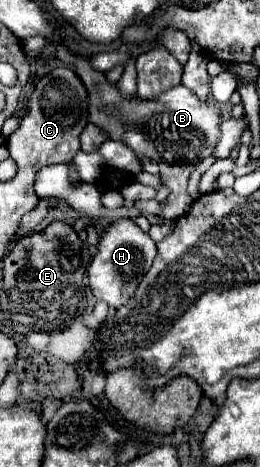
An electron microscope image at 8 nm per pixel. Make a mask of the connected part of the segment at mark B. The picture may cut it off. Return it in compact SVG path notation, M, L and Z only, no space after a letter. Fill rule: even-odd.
M56 44L56 50L58 50L56 58L74 68L74 72L84 80L84 86L88 88L90 120L98 128L102 128L112 140L122 140L134 152L144 154L160 164L164 190L160 190L156 196L156 200L160 200L162 204L156 216L166 220L178 220L180 216L184 216L192 204L192 196L186 190L188 178L200 160L210 158L214 154L216 142L220 138L220 124L222 124L220 104L198 100L198 96L182 84L170 88L168 92L160 94L154 100L140 100L138 96L122 98L118 88L108 84L104 74L92 70L86 58L74 56L62 44Z

